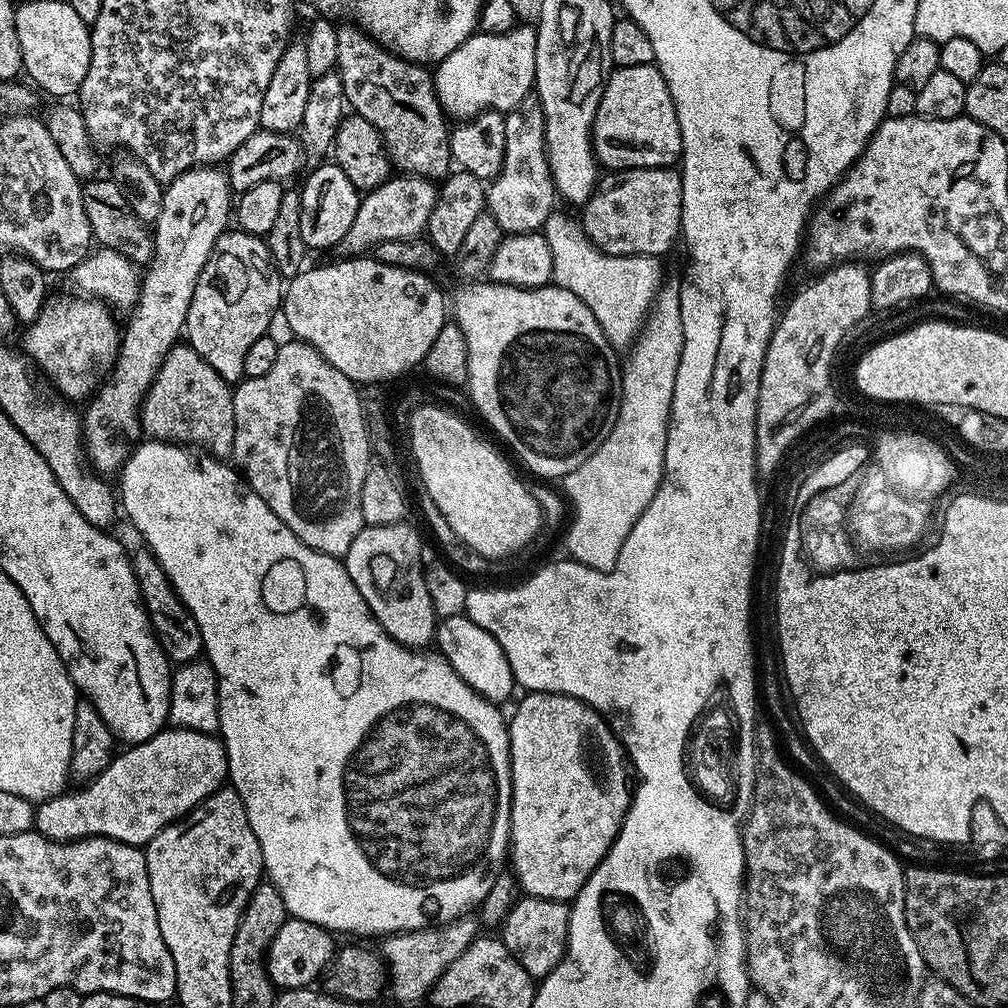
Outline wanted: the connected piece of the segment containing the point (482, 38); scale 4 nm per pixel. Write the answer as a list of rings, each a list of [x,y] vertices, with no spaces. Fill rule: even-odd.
[[[517,23],[504,33],[477,31],[434,68],[436,96],[449,113],[457,112],[460,118],[481,110],[507,114],[523,104],[535,82],[536,30],[531,23]]]

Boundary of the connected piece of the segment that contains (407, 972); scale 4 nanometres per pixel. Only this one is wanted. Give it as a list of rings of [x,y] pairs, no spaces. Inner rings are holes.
[[[460,914],[447,922],[441,923],[441,928],[437,926],[427,926],[418,928],[415,931],[398,932],[388,934],[383,937],[384,945],[381,946],[380,952],[384,955],[384,960],[388,963],[388,988],[392,991],[392,996],[400,1004],[412,1004],[415,1000],[420,1000],[431,993],[432,987],[438,982],[438,978],[458,958],[471,946],[473,940],[477,939],[476,924],[478,920],[475,915]]]

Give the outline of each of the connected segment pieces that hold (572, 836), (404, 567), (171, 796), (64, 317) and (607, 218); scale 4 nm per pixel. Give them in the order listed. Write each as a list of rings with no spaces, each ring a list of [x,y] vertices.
[[[528,692],[525,700],[516,708],[512,720],[507,721],[508,726],[508,755],[512,765],[512,813],[510,814],[510,843],[506,853],[507,859],[512,860],[511,875],[518,885],[519,891],[524,896],[537,896],[543,900],[558,900],[561,902],[571,902],[576,899],[576,895],[582,890],[582,886],[590,878],[590,874],[602,862],[602,858],[608,853],[613,841],[616,840],[617,833],[620,832],[620,823],[624,820],[624,815],[628,813],[630,803],[630,784],[628,788],[628,776],[624,773],[626,768],[626,756],[620,747],[612,729],[608,727],[608,721],[589,708],[581,700],[576,700],[572,696],[563,696],[553,692]]]
[[[408,522],[366,526],[358,534],[358,538],[350,542],[350,550],[342,557],[342,563],[354,586],[358,586],[358,594],[366,598],[366,606],[370,606],[372,617],[379,622],[391,640],[396,640],[408,650],[424,650],[420,648],[435,641],[438,617],[424,581],[425,565],[420,564],[420,536]]]
[[[165,727],[149,740],[123,749],[125,752],[113,755],[106,770],[102,770],[87,781],[77,792],[71,790],[43,801],[34,812],[34,828],[48,840],[73,842],[101,836],[106,840],[117,840],[123,844],[147,846],[168,824],[175,824],[192,812],[210,794],[225,787],[228,780],[228,756],[224,745],[215,735],[194,732],[189,728]]]
[[[76,298],[72,305],[57,318],[56,324],[42,324],[43,322],[36,322],[27,329],[28,332],[24,336],[23,351],[35,362],[35,365],[43,372],[49,381],[69,401],[77,402],[84,396],[84,383],[88,380],[88,368],[92,368],[95,364],[100,364],[103,360],[111,361],[114,353],[118,348],[118,330],[116,326],[108,317],[109,309],[103,303],[92,301],[88,298]]]
[[[669,166],[666,168],[630,168],[628,169],[632,176],[624,176],[624,184],[616,184],[616,188],[612,188],[612,192],[608,192],[608,196],[604,196],[604,200],[600,200],[599,194],[595,191],[592,193],[591,199],[583,207],[582,212],[582,227],[584,233],[598,245],[603,252],[611,256],[658,256],[663,257],[664,251],[671,246],[672,243],[677,243],[678,237],[681,235],[680,219],[682,218],[682,182],[680,181],[680,172],[675,167]]]

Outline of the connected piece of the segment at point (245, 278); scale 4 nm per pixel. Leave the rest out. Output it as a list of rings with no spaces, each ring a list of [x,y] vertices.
[[[225,230],[198,278],[198,286],[194,286],[187,343],[221,378],[239,382],[245,379],[246,350],[250,350],[254,338],[262,338],[271,329],[268,327],[275,316],[277,319],[281,304],[282,277],[272,263],[267,243],[241,230]]]

